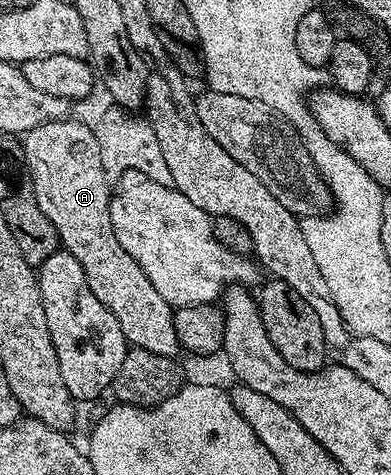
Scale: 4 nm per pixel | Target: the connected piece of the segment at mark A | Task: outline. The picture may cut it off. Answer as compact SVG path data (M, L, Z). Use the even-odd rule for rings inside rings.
M73 120L48 121L24 134L25 158L35 187L35 199L43 215L51 219L61 240L60 248L79 259L79 267L83 267L83 275L87 275L87 287L95 291L95 299L99 299L99 303L103 303L103 307L107 307L107 311L119 319L119 327L123 327L126 342L135 349L155 351L155 355L176 358L179 346L173 322L174 306L169 305L167 299L159 295L159 291L155 291L151 279L143 275L143 267L139 267L139 263L135 263L135 259L123 251L119 239L115 239L109 206L111 177L103 167L103 155L99 151L97 136L93 134L92 124L84 125L81 121Z

